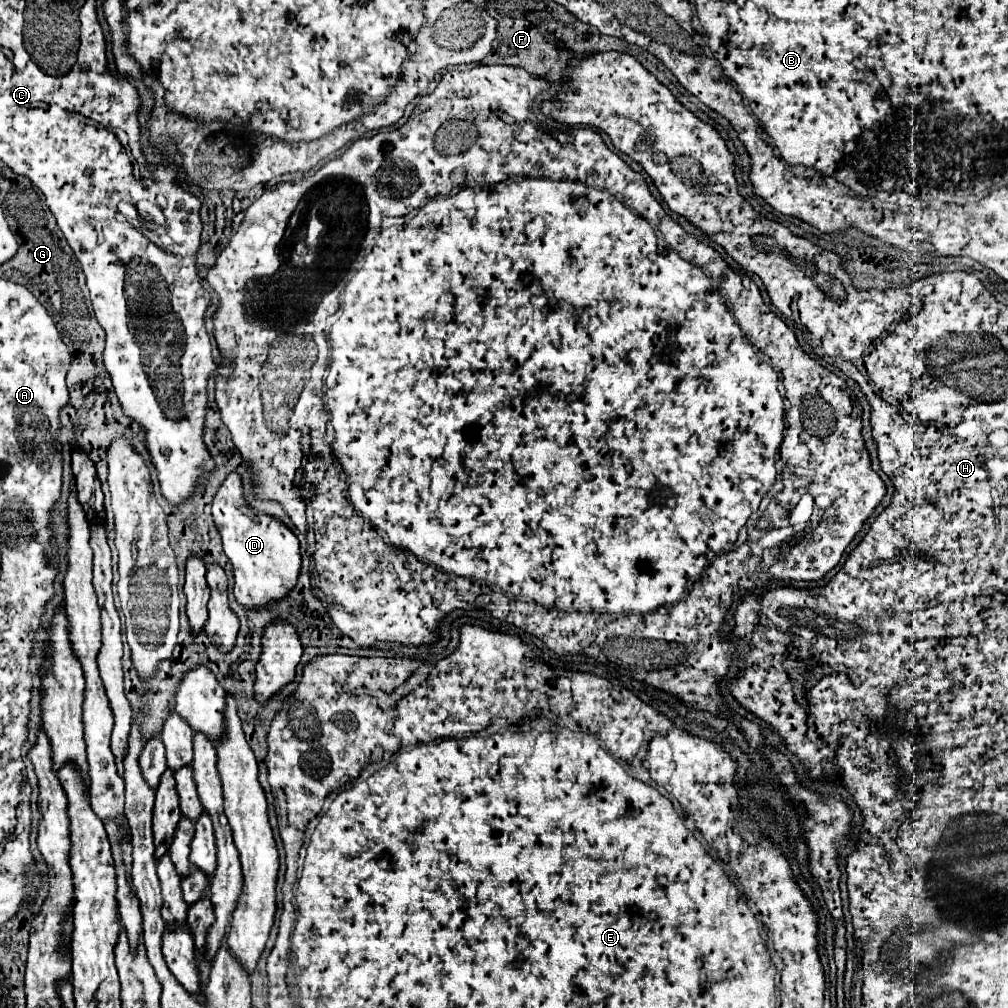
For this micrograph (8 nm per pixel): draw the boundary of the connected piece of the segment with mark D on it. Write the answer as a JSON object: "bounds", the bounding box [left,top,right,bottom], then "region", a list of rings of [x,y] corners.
{"bounds":[212,473,300,611],"region":[[[230,473],[218,489],[212,503],[214,523],[222,535],[224,553],[234,567],[234,597],[250,611],[264,609],[274,601],[284,599],[298,583],[300,577],[300,543],[296,535],[280,521],[260,515],[250,509],[242,495],[242,479],[238,473]]]}

